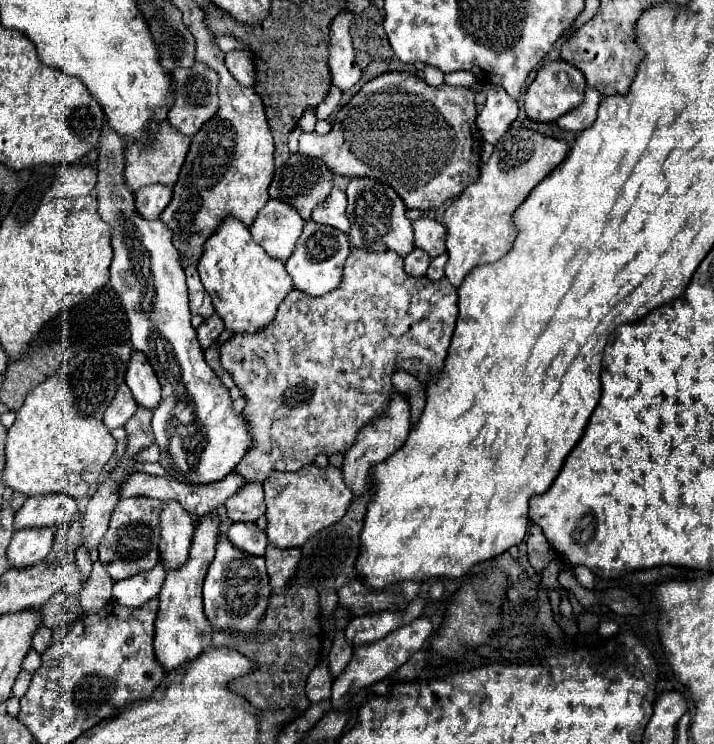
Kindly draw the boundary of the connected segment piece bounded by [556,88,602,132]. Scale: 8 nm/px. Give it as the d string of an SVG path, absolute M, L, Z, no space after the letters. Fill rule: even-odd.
M586 88L584 102L578 108L574 108L572 112L564 114L560 120L556 120L556 124L562 130L568 130L568 132L582 132L582 130L590 128L592 122L596 120L596 112L598 112L600 98L602 98L602 94L598 90Z

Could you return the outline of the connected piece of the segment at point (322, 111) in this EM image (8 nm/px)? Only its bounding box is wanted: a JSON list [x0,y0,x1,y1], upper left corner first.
[316,86,342,120]

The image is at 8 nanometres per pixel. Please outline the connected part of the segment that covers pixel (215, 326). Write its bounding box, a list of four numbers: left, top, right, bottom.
[196,312,224,350]

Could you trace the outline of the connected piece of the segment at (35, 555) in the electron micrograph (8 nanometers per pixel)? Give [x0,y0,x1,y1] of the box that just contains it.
[6,528,54,570]

